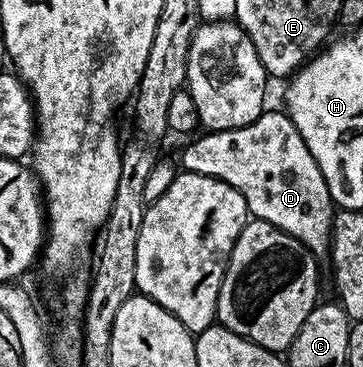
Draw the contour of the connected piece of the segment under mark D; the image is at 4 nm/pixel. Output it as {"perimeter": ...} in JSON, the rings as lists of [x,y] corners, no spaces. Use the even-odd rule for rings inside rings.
{"perimeter":[[[264,110],[256,120],[249,122],[249,126],[220,132],[204,131],[199,135],[194,137],[196,140],[192,144],[184,146],[179,156],[182,171],[212,176],[233,186],[233,190],[245,198],[248,213],[254,219],[269,222],[297,238],[297,242],[316,258],[330,253],[331,227],[337,205],[331,200],[317,158],[309,154],[305,138],[301,138],[286,111]]]}

